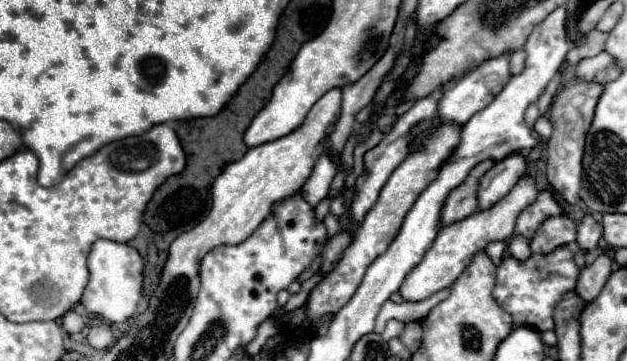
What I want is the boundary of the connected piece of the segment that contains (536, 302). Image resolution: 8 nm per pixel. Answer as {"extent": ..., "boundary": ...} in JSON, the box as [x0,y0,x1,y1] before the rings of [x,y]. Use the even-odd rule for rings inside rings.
{"extent":[494,247,578,331],"boundary":[[[568,247],[554,249],[548,255],[536,255],[532,253],[530,259],[518,261],[514,257],[506,257],[502,265],[496,271],[496,287],[494,287],[494,299],[496,303],[512,315],[514,327],[530,327],[536,331],[548,331],[554,329],[552,325],[552,311],[560,297],[566,291],[572,291],[576,287],[578,279],[578,265],[574,263],[574,255]]]}

